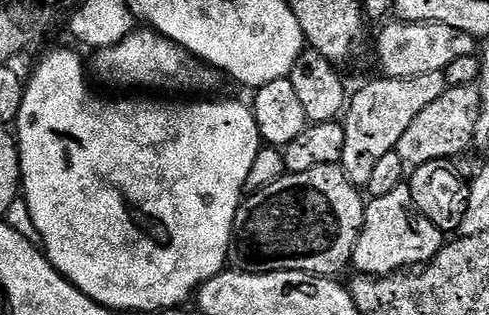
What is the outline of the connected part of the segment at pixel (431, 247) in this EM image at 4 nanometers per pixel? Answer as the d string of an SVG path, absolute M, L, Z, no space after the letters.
M401 183L381 197L373 197L364 207L364 226L360 232L358 243L352 252L351 268L357 274L366 277L388 277L391 273L412 271L417 267L423 267L438 255L438 251L446 244L445 230L434 227L426 215L418 211L418 207L412 198L412 190L407 184Z

